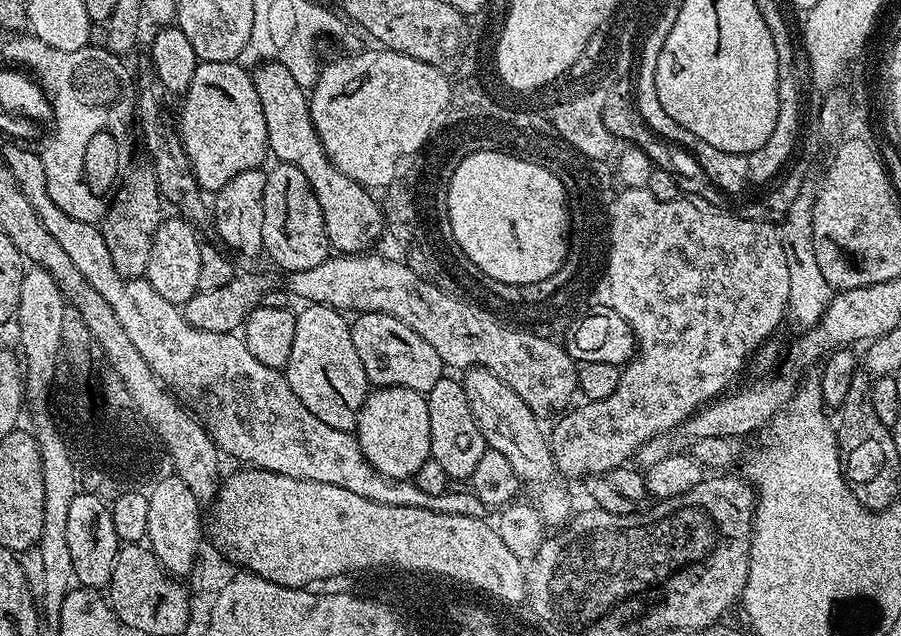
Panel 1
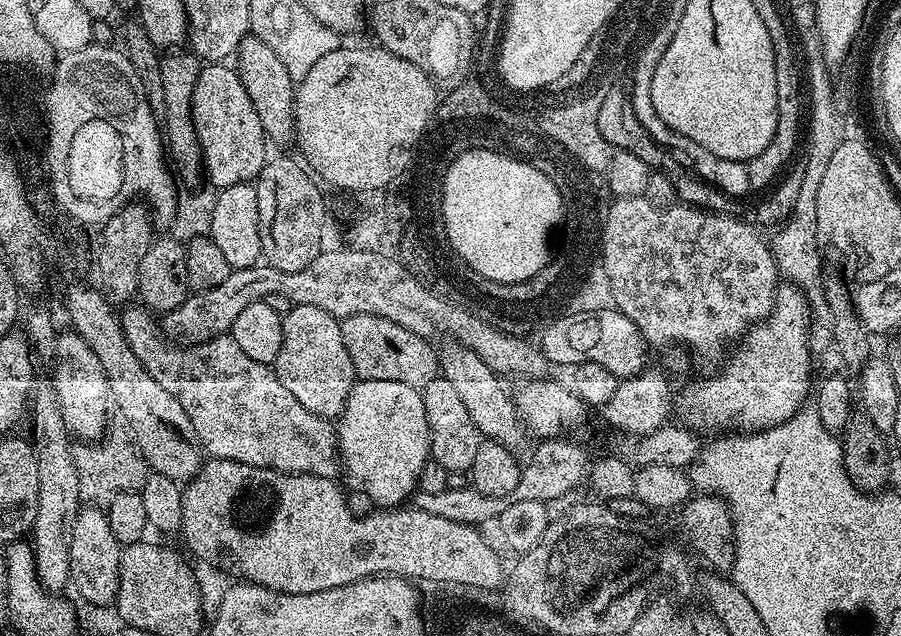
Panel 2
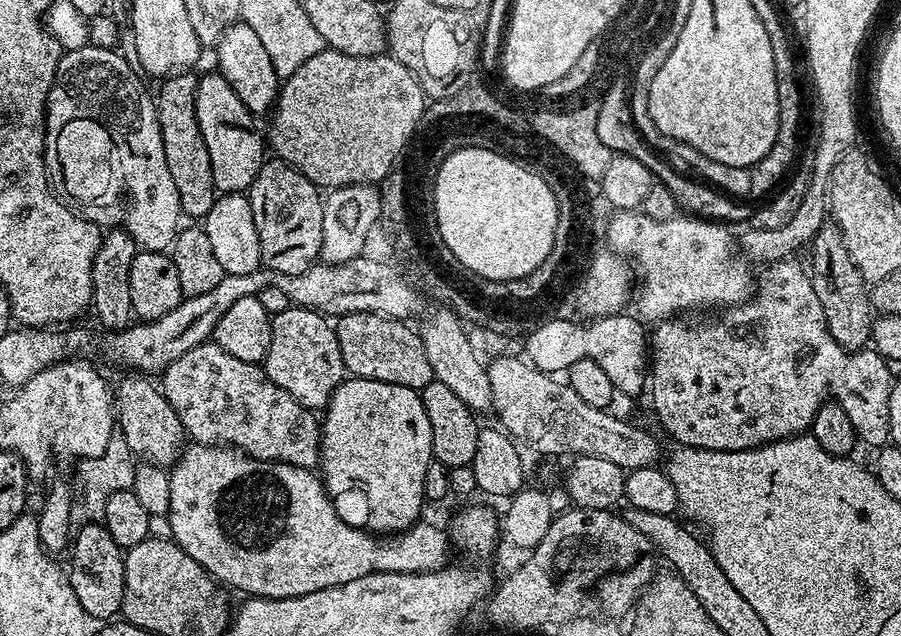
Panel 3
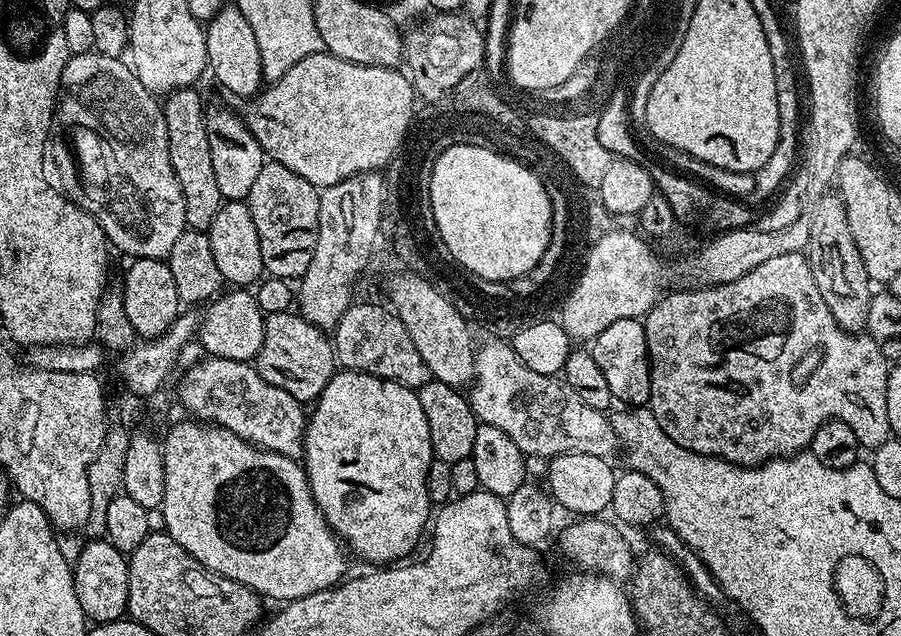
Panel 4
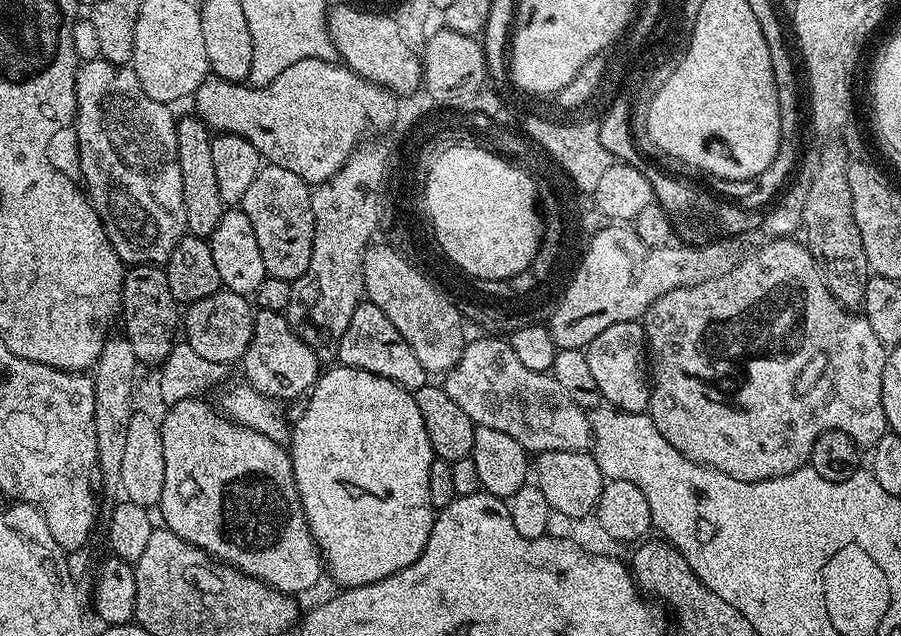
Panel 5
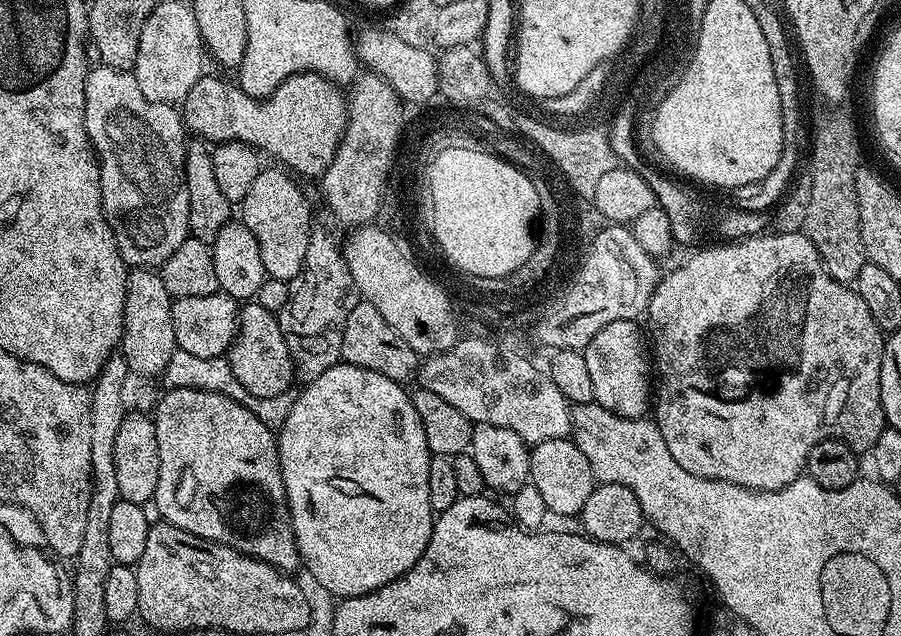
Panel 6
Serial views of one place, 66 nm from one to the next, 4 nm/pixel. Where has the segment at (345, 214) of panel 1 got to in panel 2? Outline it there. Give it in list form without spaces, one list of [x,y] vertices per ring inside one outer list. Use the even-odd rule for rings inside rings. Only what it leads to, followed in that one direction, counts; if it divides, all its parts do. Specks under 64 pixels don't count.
[[[245,36],[238,46],[234,57],[234,67],[238,78],[242,78],[242,86],[246,86],[246,94],[250,94],[250,102],[254,102],[254,110],[262,121],[264,135],[273,145],[284,144],[293,139],[296,132],[296,90],[290,70],[282,66],[282,58],[266,46],[256,36]]]

